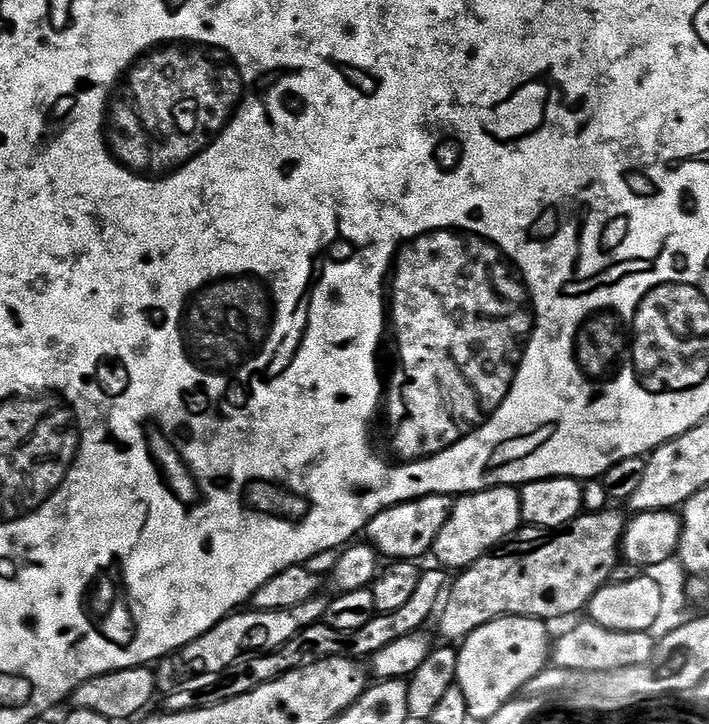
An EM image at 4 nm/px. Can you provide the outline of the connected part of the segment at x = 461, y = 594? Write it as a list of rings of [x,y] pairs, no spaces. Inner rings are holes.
[[[605,510],[581,514],[561,528],[521,527],[500,547],[478,558],[478,562],[457,575],[460,576],[457,580],[455,577],[451,581],[438,612],[440,632],[448,639],[445,641],[462,642],[478,626],[486,626],[486,622],[497,620],[500,616],[529,616],[535,620],[553,622],[563,616],[572,616],[575,612],[583,613],[597,590],[609,583],[611,571],[621,559],[620,541],[624,539],[625,523],[626,516],[622,513]]]

